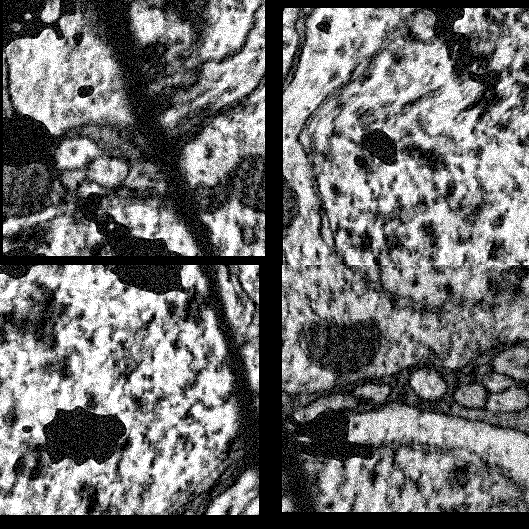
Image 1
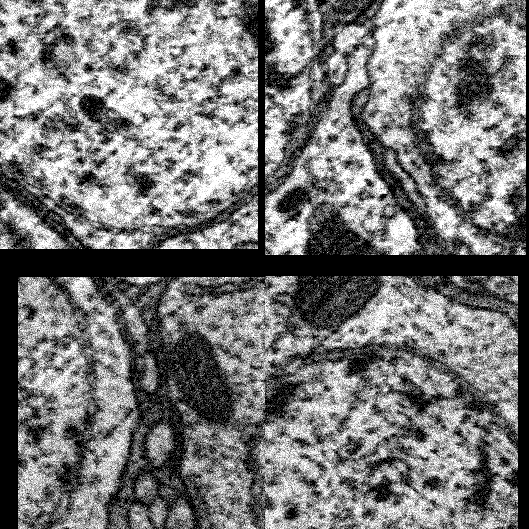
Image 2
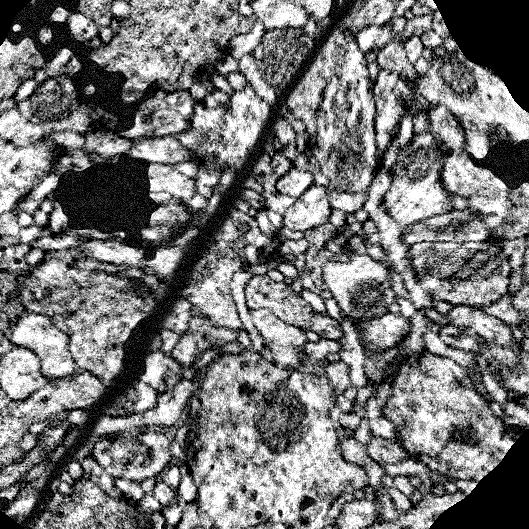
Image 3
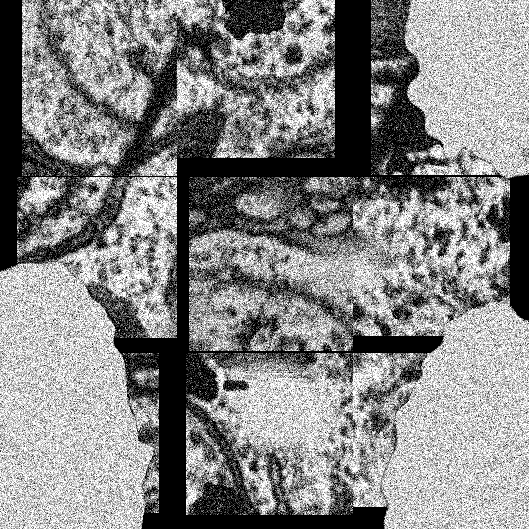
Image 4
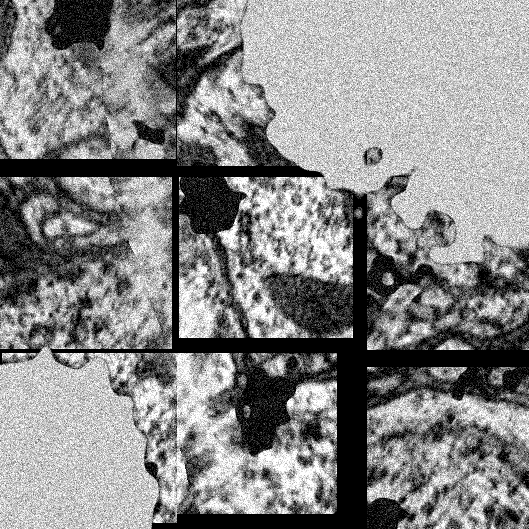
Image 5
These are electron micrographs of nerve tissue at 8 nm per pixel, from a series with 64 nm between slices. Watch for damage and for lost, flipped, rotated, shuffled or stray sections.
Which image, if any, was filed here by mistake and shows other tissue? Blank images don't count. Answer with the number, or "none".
3

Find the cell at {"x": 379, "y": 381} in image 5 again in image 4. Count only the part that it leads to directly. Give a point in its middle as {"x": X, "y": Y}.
{"x": 147, "y": 378}

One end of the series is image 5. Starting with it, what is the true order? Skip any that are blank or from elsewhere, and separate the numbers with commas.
5, 1, 2, 4

